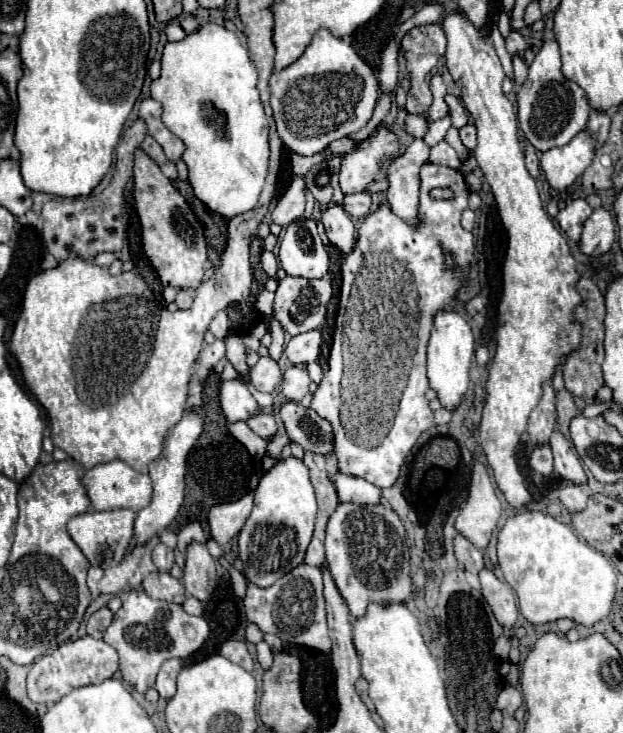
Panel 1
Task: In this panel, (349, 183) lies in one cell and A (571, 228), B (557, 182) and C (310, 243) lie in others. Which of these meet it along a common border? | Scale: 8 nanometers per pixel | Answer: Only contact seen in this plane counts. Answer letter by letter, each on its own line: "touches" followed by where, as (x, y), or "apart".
A: apart
B: apart
C: apart

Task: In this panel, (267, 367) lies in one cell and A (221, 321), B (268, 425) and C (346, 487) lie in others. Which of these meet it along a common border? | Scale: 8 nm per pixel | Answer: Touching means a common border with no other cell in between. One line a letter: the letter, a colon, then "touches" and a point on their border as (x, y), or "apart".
A: apart
B: apart
C: apart

